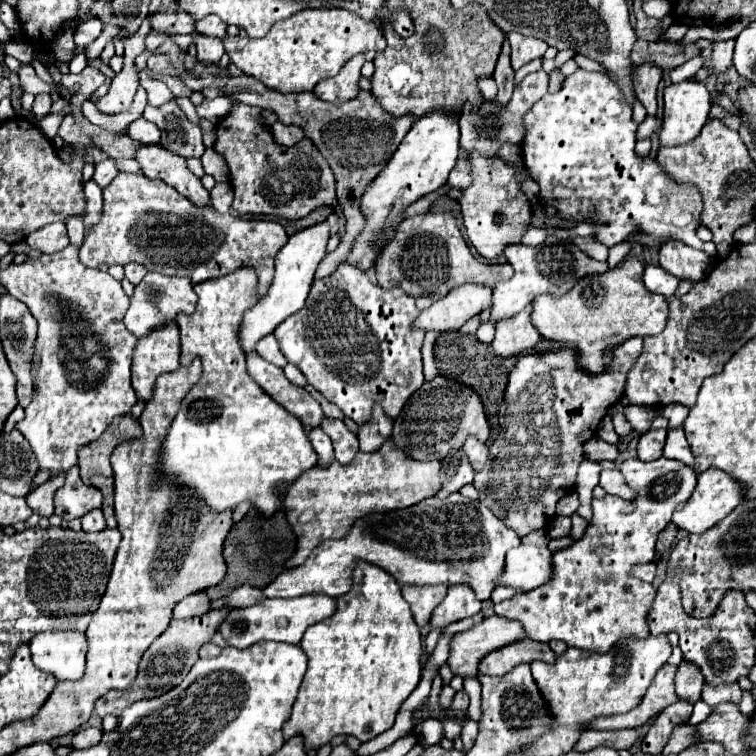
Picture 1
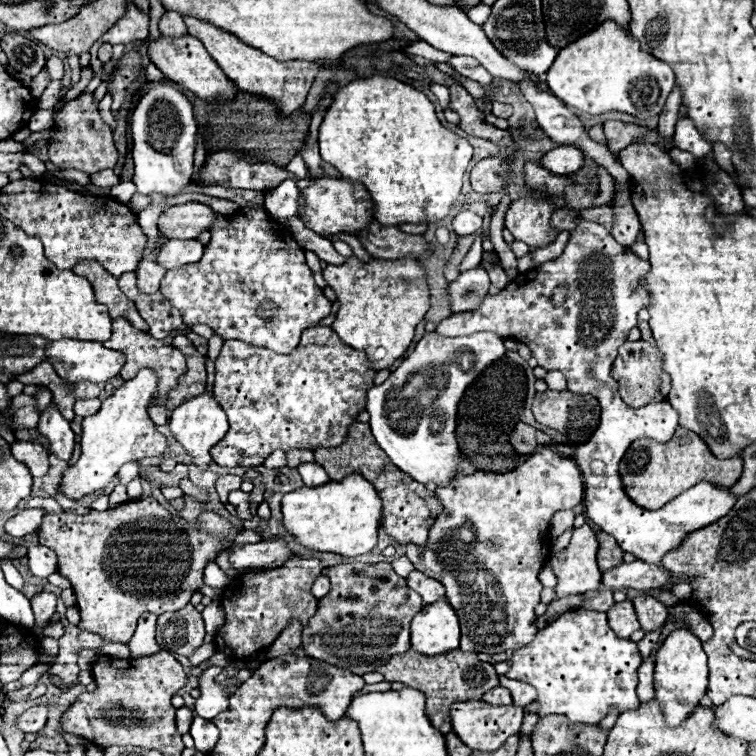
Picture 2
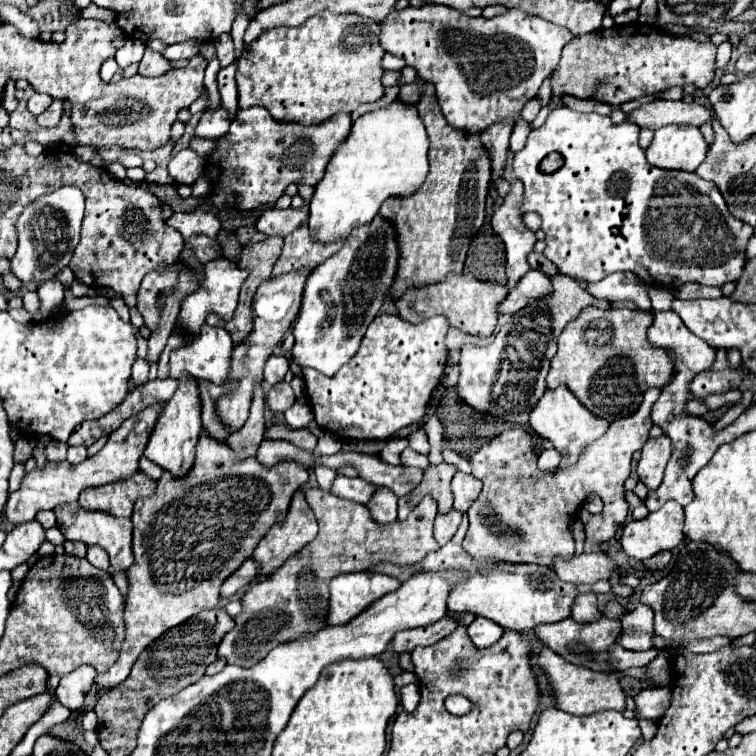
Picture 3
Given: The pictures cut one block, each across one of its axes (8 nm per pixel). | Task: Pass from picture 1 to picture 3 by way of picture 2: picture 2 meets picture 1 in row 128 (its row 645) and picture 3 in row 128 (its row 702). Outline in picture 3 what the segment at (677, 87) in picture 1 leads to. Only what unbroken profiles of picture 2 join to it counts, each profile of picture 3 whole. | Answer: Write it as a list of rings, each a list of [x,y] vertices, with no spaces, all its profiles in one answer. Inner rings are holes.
[[[668,124],[654,132],[654,140],[646,150],[652,166],[664,170],[696,172],[708,152],[700,128],[688,124]]]

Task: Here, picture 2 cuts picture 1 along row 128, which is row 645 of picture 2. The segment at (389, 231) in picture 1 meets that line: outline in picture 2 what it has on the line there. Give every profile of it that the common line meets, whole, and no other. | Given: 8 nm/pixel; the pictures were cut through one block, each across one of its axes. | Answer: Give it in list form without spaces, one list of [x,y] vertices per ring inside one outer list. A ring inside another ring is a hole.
[[[446,600],[424,606],[410,628],[410,648],[418,654],[438,656],[456,650],[460,644],[460,624]]]

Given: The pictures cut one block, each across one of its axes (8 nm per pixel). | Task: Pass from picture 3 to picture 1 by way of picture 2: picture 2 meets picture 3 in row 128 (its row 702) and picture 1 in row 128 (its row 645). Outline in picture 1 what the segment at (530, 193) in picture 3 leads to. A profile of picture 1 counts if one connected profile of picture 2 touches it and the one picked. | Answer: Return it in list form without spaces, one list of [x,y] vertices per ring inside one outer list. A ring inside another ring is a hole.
[[[578,68],[574,74],[566,76],[566,80],[564,80],[560,92],[556,92],[556,94],[546,94],[540,102],[536,102],[536,104],[530,108],[530,112],[528,112],[526,118],[524,118],[524,126],[526,126],[526,138],[524,138],[524,144],[522,144],[522,158],[524,158],[524,164],[526,164],[526,168],[528,168],[530,178],[534,178],[534,180],[538,182],[538,186],[540,186],[540,200],[542,200],[542,204],[554,206],[564,218],[572,218],[572,220],[578,220],[578,222],[586,220],[586,222],[598,224],[598,232],[596,232],[596,236],[594,236],[598,242],[606,244],[608,248],[610,248],[610,246],[616,246],[616,244],[624,242],[626,236],[636,228],[636,230],[646,232],[646,234],[650,234],[650,236],[654,236],[654,238],[662,238],[662,240],[682,240],[684,244],[688,244],[688,246],[692,246],[692,248],[696,248],[696,250],[702,250],[702,252],[710,254],[712,258],[716,256],[716,246],[714,246],[714,242],[704,242],[704,240],[700,240],[700,238],[696,236],[696,228],[700,226],[700,212],[702,212],[702,198],[700,198],[698,190],[696,190],[694,186],[690,186],[690,184],[678,184],[678,182],[674,182],[666,172],[660,170],[658,162],[656,162],[652,156],[638,158],[638,156],[634,154],[636,124],[632,122],[632,108],[626,104],[626,100],[622,98],[618,86],[616,86],[614,82],[610,82],[610,78],[608,78],[606,74],[602,74],[602,72],[588,72],[588,70],[584,70],[584,68]]]

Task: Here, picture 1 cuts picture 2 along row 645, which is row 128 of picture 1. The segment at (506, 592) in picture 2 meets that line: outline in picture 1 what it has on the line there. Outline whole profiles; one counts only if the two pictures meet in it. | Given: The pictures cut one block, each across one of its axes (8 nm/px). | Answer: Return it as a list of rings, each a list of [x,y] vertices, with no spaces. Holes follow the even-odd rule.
[[[544,70],[528,74],[520,84],[514,86],[514,94],[508,104],[498,104],[494,100],[482,100],[478,106],[466,102],[460,114],[460,148],[464,152],[480,152],[488,158],[500,158],[500,150],[504,144],[522,144],[522,134],[526,134],[526,128],[522,126],[522,118],[548,92],[548,74]]]

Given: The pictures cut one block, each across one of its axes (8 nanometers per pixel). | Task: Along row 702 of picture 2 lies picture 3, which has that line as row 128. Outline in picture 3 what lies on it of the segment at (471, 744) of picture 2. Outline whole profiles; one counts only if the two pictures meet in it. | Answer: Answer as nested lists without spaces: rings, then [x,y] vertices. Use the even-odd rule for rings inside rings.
[[[426,4],[420,8],[408,6],[404,10],[392,8],[388,18],[380,22],[380,26],[382,48],[398,58],[404,58],[408,66],[418,70],[420,78],[436,86],[436,96],[444,118],[452,128],[468,134],[482,134],[482,130],[498,122],[516,124],[522,116],[522,106],[538,94],[540,84],[556,70],[562,48],[574,40],[574,34],[570,30],[522,10],[508,10],[486,20],[470,18],[464,12],[440,4]]]

